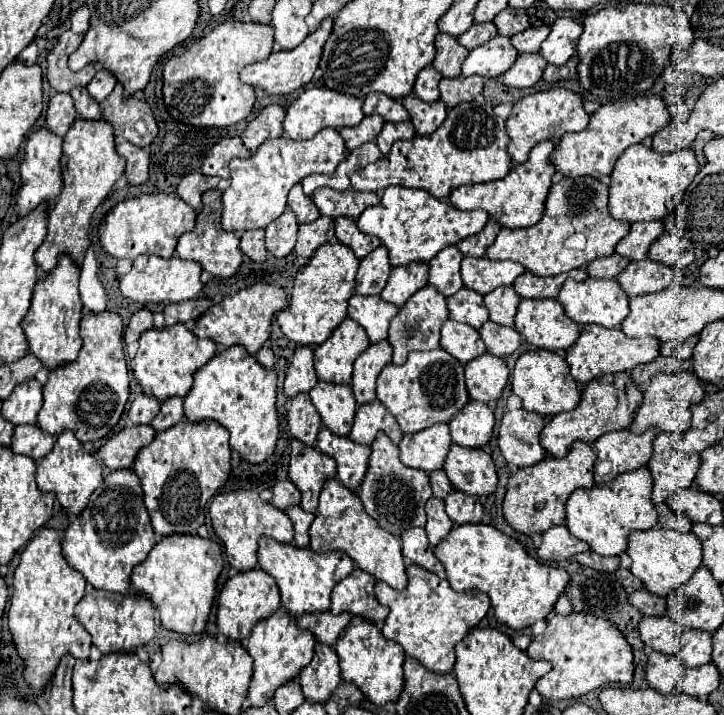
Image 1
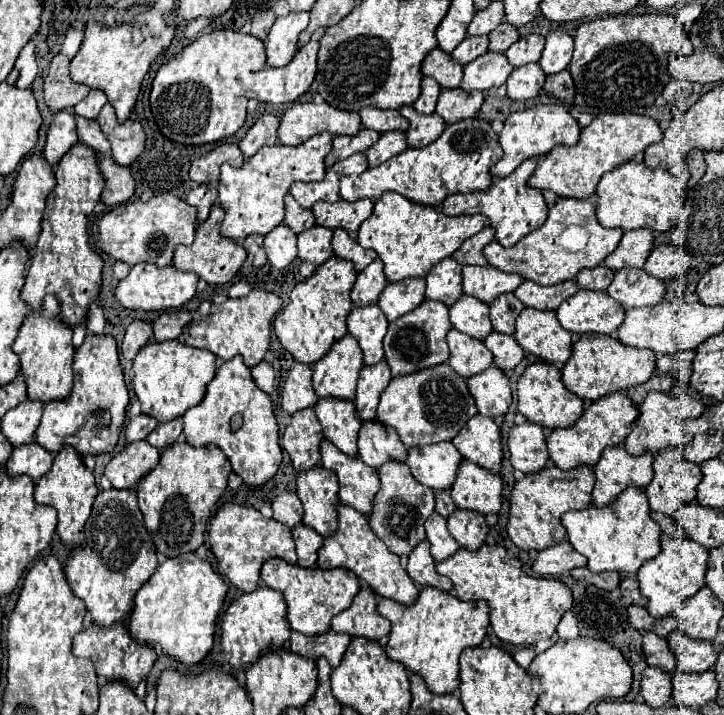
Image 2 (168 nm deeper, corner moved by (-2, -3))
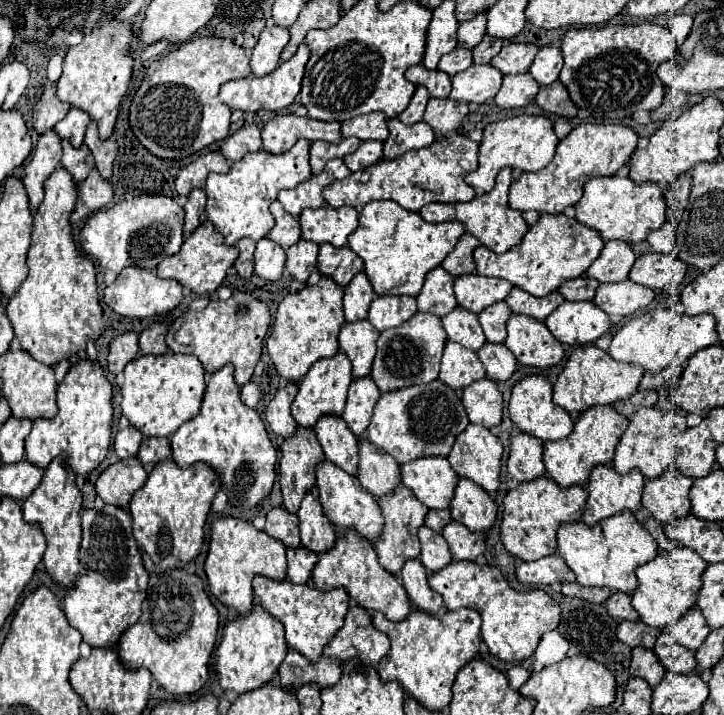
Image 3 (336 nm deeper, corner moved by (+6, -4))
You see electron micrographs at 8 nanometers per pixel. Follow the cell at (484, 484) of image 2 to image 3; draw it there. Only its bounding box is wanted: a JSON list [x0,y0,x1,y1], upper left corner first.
[450,479,496,533]

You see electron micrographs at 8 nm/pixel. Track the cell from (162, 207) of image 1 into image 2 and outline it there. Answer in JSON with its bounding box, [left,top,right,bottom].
[98,192,196,266]

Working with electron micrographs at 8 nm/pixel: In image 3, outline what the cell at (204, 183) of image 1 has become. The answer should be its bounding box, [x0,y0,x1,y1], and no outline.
[184,189,206,237]

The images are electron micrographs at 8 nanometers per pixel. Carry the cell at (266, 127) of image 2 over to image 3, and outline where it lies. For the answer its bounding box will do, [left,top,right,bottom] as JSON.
[220,125,262,161]

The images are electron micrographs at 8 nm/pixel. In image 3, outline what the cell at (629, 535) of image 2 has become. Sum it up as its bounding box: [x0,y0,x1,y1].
[558,513,658,595]

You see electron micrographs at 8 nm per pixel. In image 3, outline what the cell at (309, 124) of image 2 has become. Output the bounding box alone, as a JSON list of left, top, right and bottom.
[262,115,342,153]

